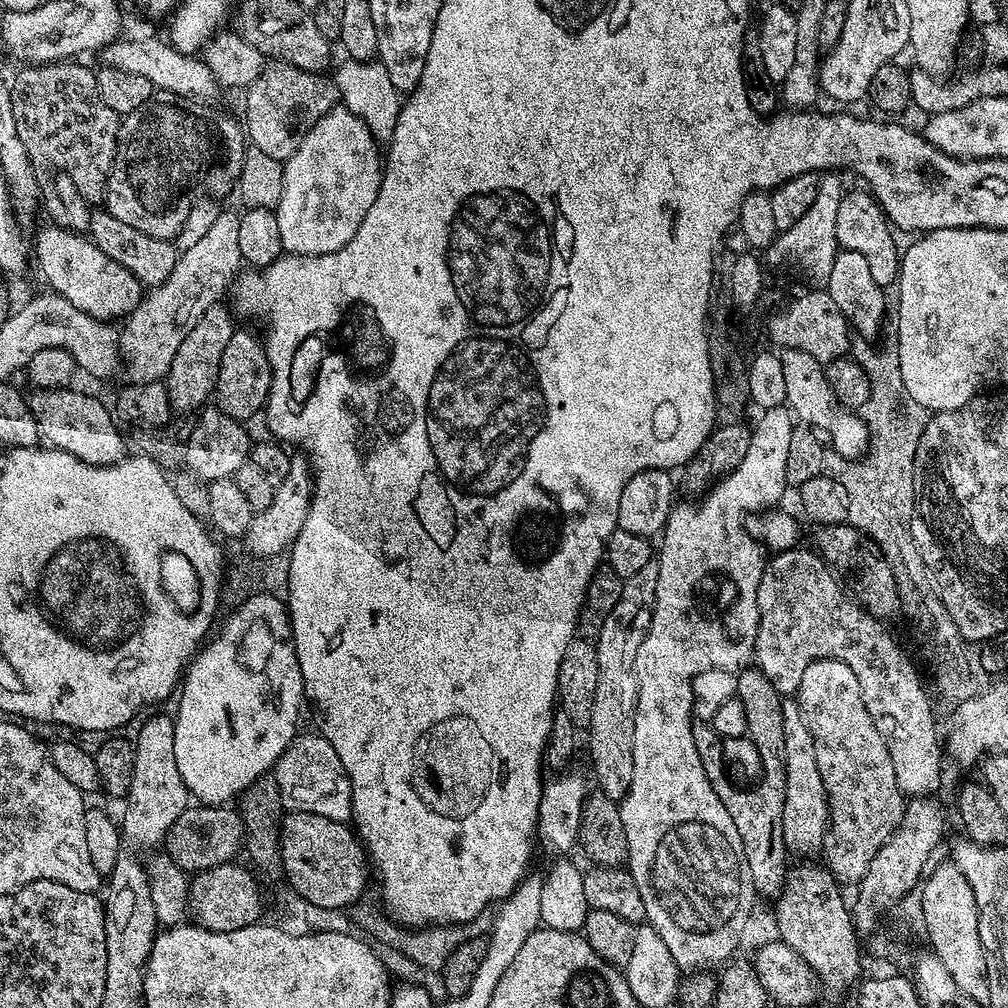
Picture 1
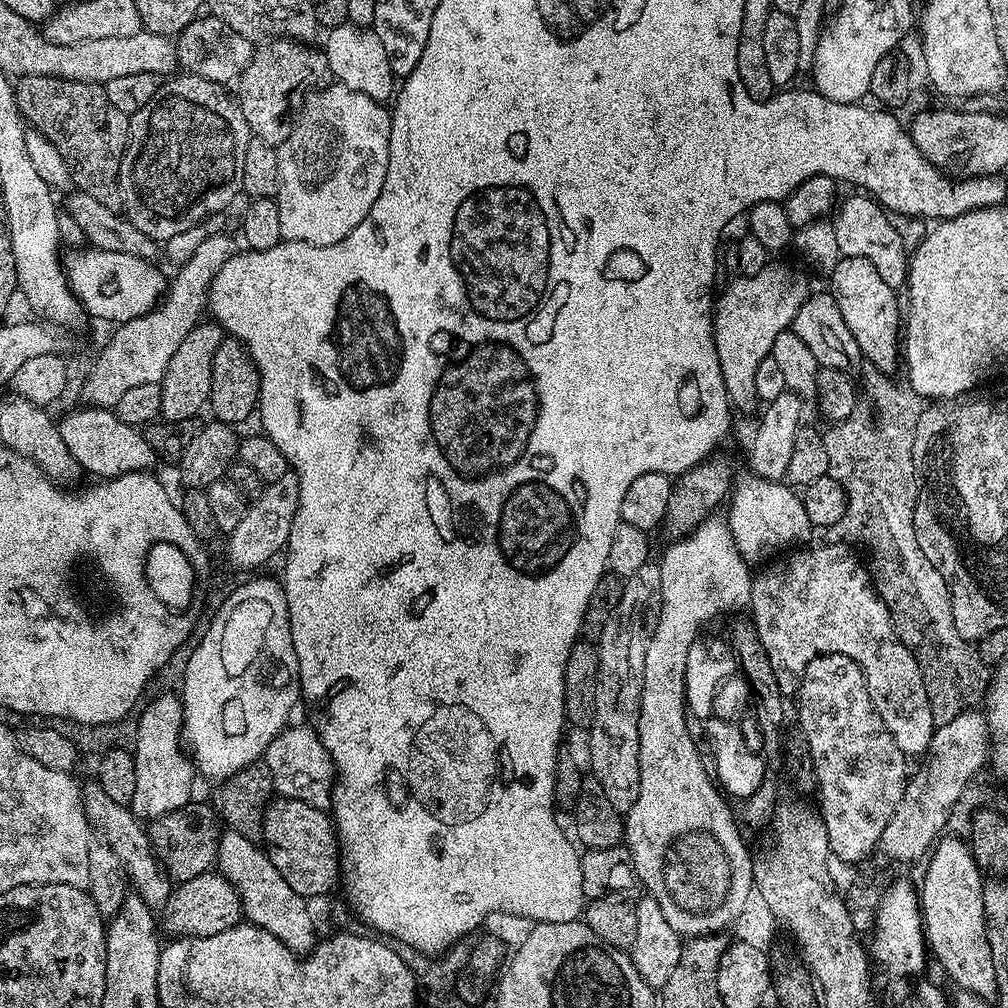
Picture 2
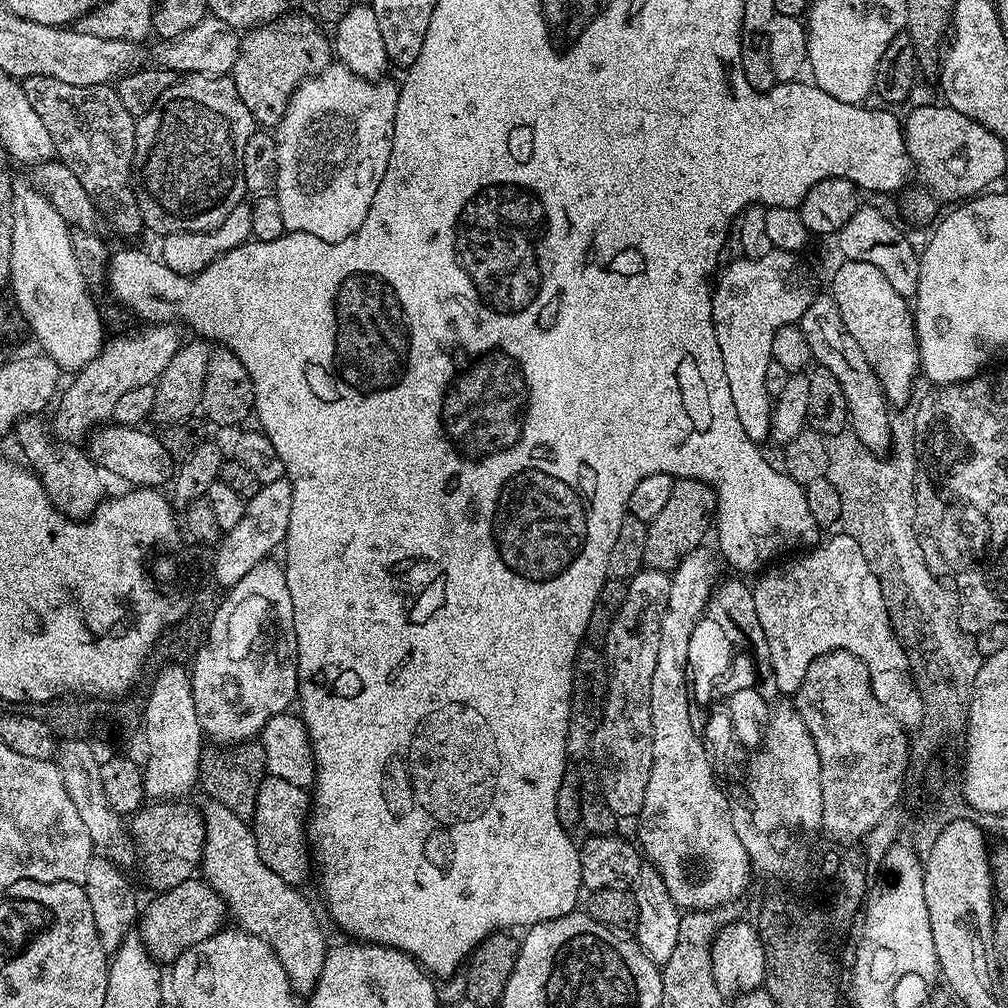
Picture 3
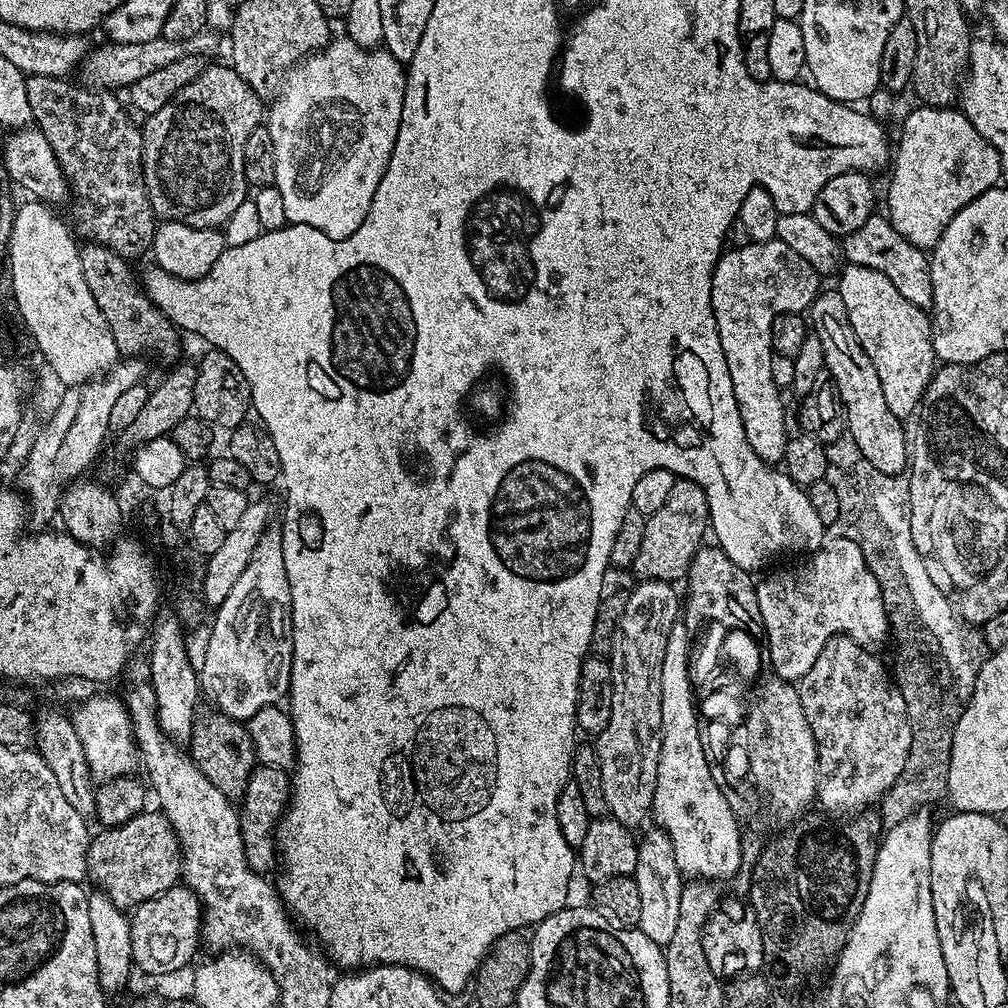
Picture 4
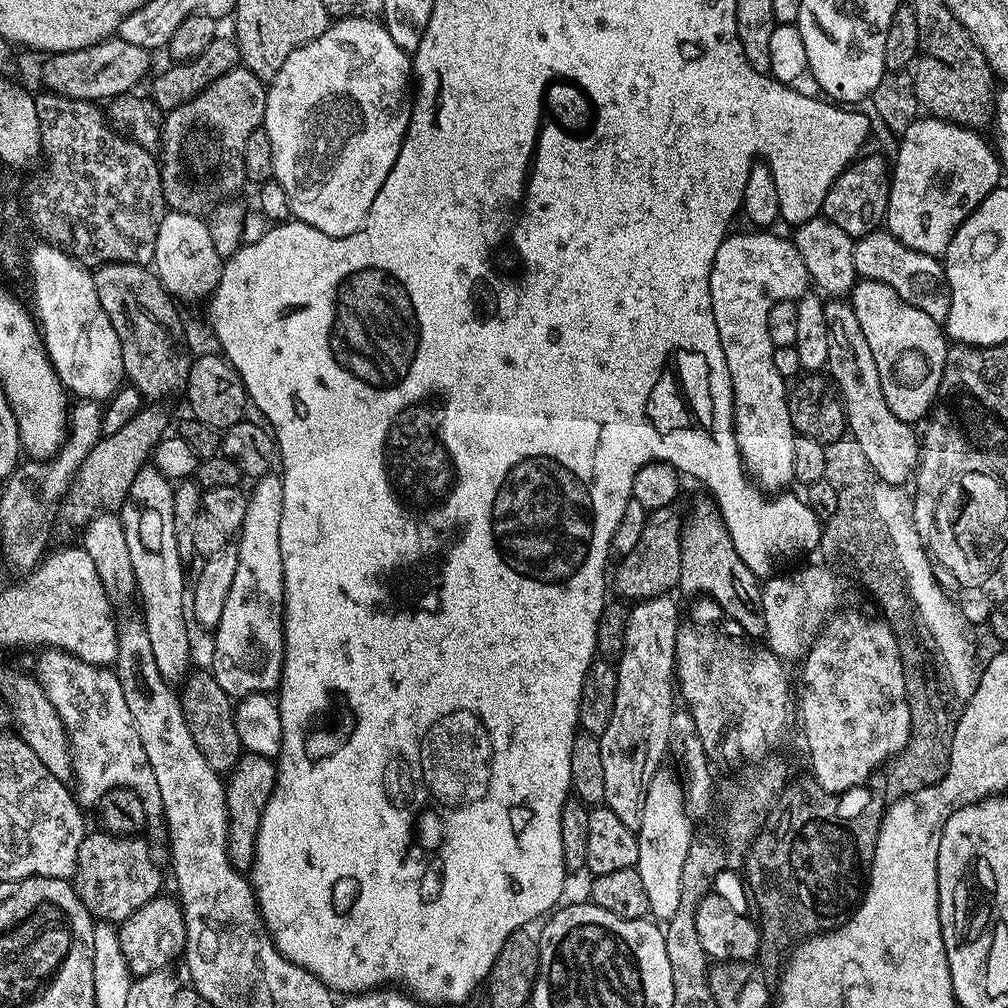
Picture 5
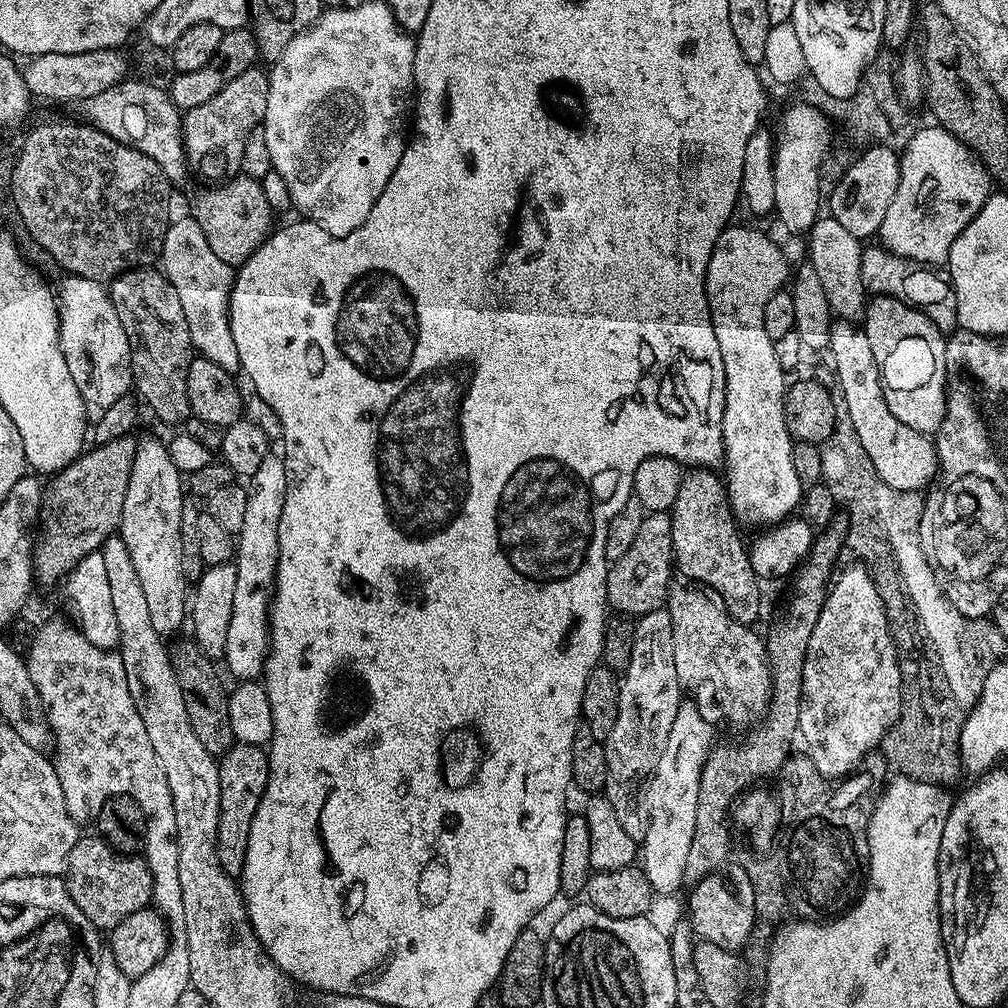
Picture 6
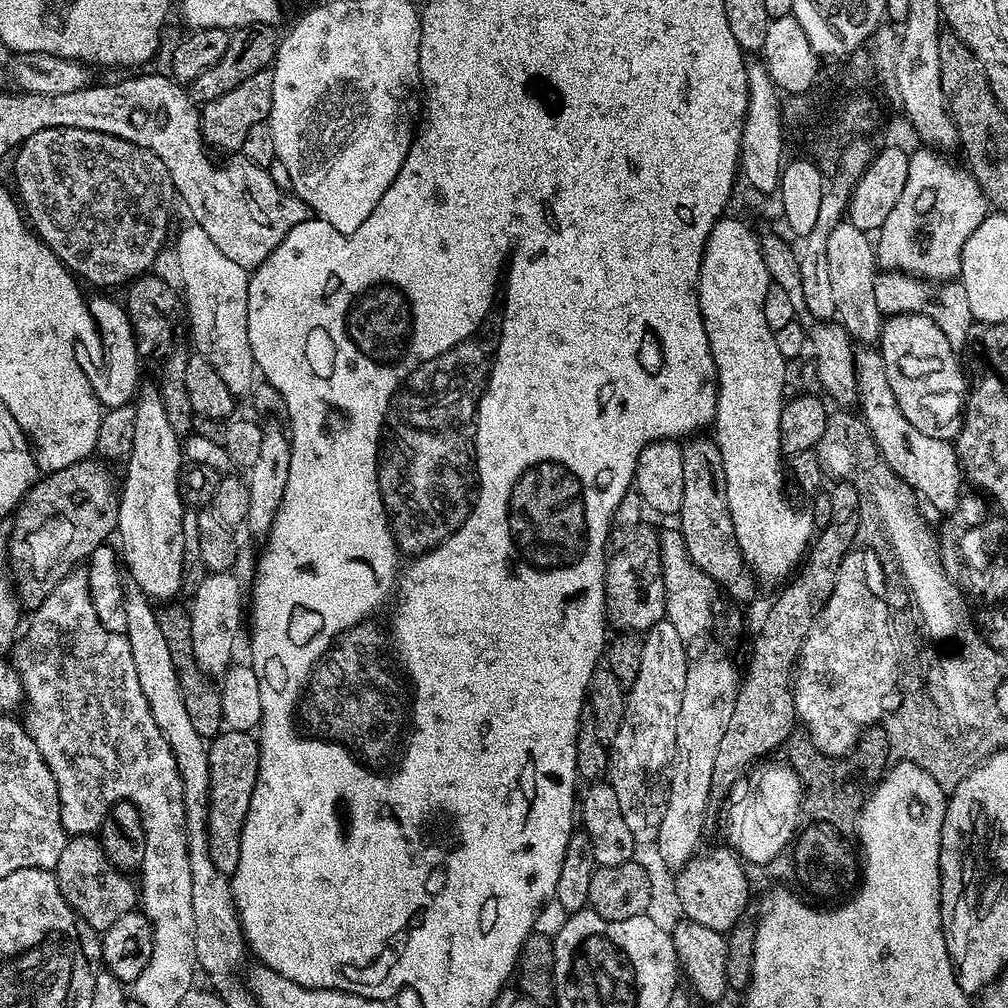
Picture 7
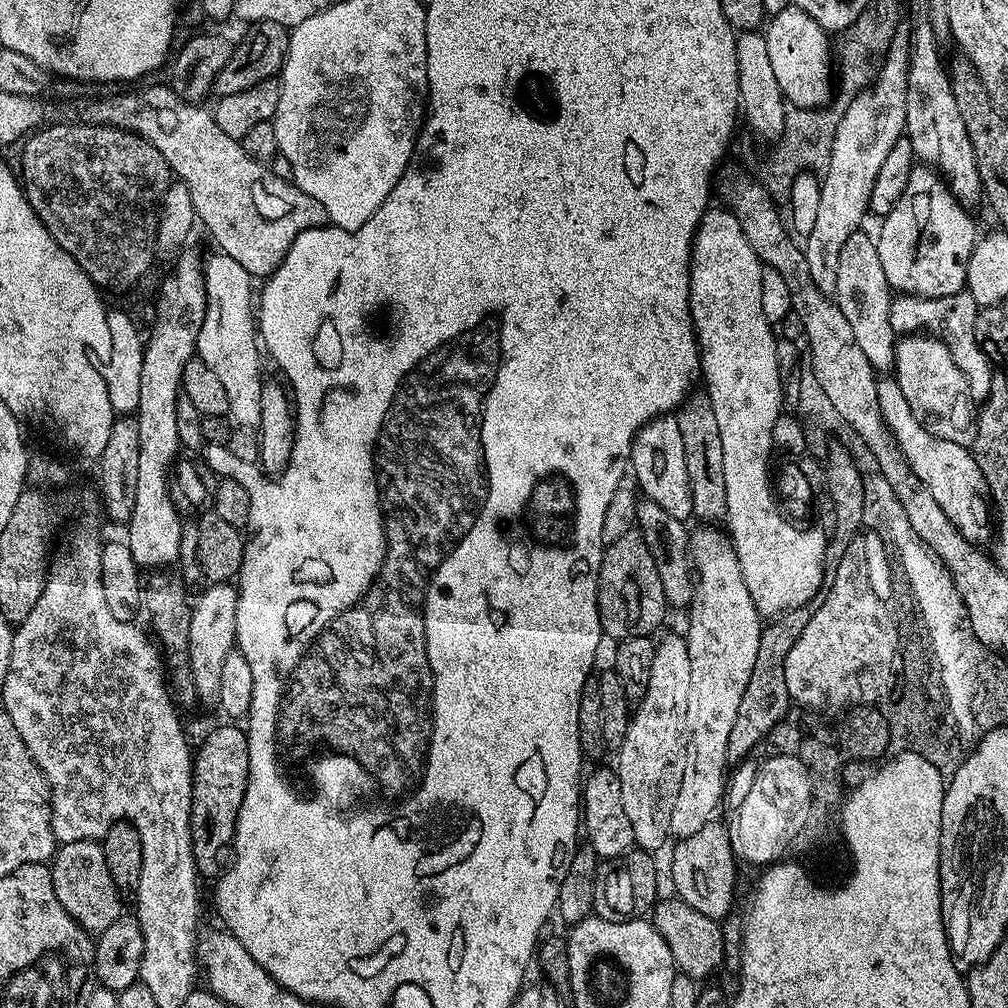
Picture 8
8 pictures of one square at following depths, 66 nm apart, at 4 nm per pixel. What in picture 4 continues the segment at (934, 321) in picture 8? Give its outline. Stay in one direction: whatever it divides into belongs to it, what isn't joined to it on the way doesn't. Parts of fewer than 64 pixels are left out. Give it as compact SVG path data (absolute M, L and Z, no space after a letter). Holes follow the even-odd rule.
M874 214L858 226L842 240L842 256L848 264L858 266L870 266L870 270L878 270L878 274L886 274L890 282L894 282L894 287L899 290L909 302L914 302L914 306L925 310L932 306L932 283L930 282L930 263L925 249L914 246L894 230L894 226L888 220L887 215Z

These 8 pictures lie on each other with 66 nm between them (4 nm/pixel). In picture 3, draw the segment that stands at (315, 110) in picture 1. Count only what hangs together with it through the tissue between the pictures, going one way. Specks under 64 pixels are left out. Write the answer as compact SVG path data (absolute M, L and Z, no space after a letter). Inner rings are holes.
M285 14L251 29L241 39L238 58L230 73L234 86L238 90L238 98L246 102L246 108L250 110L250 114L260 126L279 124L280 119L286 114L288 99L294 94L296 87L308 77L317 76L334 62L333 41L327 35L324 37L320 33L321 25L311 15L308 15L309 17L292 15Z

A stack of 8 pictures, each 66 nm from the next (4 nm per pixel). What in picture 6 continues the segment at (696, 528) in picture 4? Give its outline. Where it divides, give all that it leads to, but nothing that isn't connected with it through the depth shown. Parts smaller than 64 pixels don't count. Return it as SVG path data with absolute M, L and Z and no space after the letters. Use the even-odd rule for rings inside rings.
M648 512L630 550L620 560L611 561L608 570L608 604L611 611L628 618L653 612L667 601L673 583L672 518L668 512Z

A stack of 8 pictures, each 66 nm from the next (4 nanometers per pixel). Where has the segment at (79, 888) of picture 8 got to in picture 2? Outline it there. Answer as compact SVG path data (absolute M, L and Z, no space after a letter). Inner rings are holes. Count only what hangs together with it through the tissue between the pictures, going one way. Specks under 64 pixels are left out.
M190 802L179 812L171 812L147 825L152 848L169 880L179 882L198 878L198 874L213 871L222 835L222 821L213 805Z

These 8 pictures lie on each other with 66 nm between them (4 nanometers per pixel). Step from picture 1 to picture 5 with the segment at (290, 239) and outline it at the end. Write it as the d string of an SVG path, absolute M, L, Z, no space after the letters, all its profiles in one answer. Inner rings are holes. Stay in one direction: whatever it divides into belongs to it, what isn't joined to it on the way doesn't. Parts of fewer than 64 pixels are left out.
M353 14L337 19L325 32L318 34L318 38L298 46L298 50L294 50L294 54L290 54L290 58L282 62L282 70L278 70L278 74L274 74L274 78L267 85L268 97L262 127L269 135L270 147L273 150L273 177L288 195L289 210L295 219L314 226L314 230L322 230L322 234L335 240L359 230L378 190L382 190L382 182L386 182L386 174L390 174L390 166L394 166L398 158L398 150L404 141L408 119L412 113L410 85L413 80L412 56L395 45L394 38L390 38L390 30L386 30L384 23L363 14Z

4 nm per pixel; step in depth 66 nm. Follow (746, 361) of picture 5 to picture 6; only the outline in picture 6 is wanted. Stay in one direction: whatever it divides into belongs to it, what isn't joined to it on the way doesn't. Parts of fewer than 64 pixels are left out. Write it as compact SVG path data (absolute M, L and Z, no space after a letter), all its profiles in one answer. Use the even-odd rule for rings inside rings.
M729 226L720 233L718 242L710 254L710 262L706 270L706 294L708 295L708 305L710 306L710 318L714 322L714 335L718 338L718 347L722 349L722 362L726 370L726 406L722 414L722 436L724 438L724 462L723 467L728 468L726 475L726 487L728 490L728 499L732 501L732 511L737 517L753 516L760 524L772 526L777 522L783 522L793 515L792 512L801 507L802 497L806 491L805 485L800 483L797 472L794 470L794 458L792 457L793 439L786 430L786 414L784 413L784 394L786 391L786 372L778 364L777 355L774 354L775 342L766 334L764 325L764 315L766 314L766 302L774 298L776 292L781 291L789 283L790 270L788 272L788 260L784 257L784 252L767 236L764 232L759 232L756 228L735 228Z

